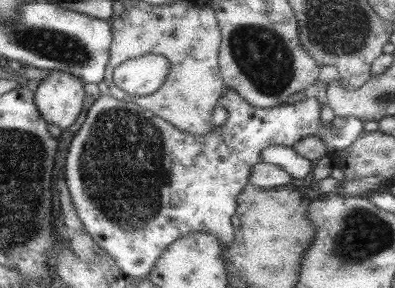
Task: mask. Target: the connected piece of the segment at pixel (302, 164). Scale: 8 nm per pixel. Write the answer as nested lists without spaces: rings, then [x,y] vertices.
[[[270,145],[266,150],[262,150],[260,155],[261,161],[277,165],[277,167],[290,175],[293,182],[301,181],[312,171],[313,163],[297,155],[292,150],[292,147]]]

